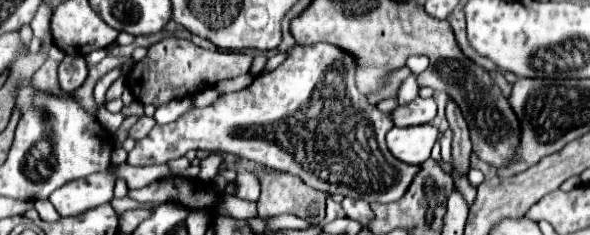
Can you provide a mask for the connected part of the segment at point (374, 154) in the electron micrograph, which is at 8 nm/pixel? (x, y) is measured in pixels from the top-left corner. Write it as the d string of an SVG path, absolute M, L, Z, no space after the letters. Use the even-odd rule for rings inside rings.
M326 42L310 44L310 46L292 46L292 48L288 50L286 60L284 60L274 72L264 74L264 76L256 76L254 82L252 82L248 88L238 90L238 92L230 92L230 94L222 94L222 96L220 96L216 102L212 102L210 106L198 108L198 110L190 110L190 112L182 114L182 116L180 116L176 122L172 122L172 124L166 124L166 126L158 126L158 124L156 124L156 126L150 130L150 134L148 134L146 138L142 138L132 152L128 152L126 164L130 164L130 166L152 166L152 164L164 164L164 162L168 162L168 160L180 158L180 156L184 156L188 150L208 150L208 152L218 152L218 150L220 150L220 152L230 152L230 154L236 154L236 156L240 156L240 158L248 158L248 160L260 162L260 164L264 164L264 166L268 166L268 168L274 168L274 170L280 170L280 172L294 174L294 176L302 178L304 184L308 184L308 186L312 186L312 188L316 188L316 190L326 190L330 196L342 194L342 196L348 196L348 198L354 198L354 200L366 200L366 202L370 202L370 204L372 204L372 202L382 202L382 204L396 202L396 200L400 200L400 198L406 194L406 190L408 190L408 186L412 184L414 176L418 174L420 166L412 166L412 164L400 162L400 160L396 160L396 158L390 154L390 150L388 150L388 146L386 146L386 140L384 140L386 132L394 126L394 124L390 124L390 114L384 114L384 112L376 110L376 108L366 100L366 96L360 96L360 92L358 92L356 86L354 86L354 70L356 70L354 58L350 58L350 54L338 50L336 46L330 46L330 44L326 44Z

